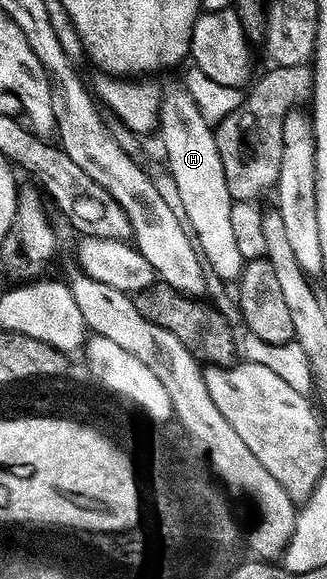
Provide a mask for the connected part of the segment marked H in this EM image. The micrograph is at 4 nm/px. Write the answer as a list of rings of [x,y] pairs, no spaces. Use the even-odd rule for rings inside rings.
[[[177,87],[160,98],[160,133],[165,157],[169,160],[167,173],[178,187],[186,222],[194,229],[197,237],[205,237],[201,251],[206,253],[207,260],[216,262],[221,265],[221,269],[229,269],[229,273],[233,274],[233,265],[229,265],[229,261],[237,261],[237,257],[221,257],[221,253],[233,253],[234,228],[229,227],[234,200],[224,179],[214,126],[201,114],[195,99],[191,99],[184,87]]]

